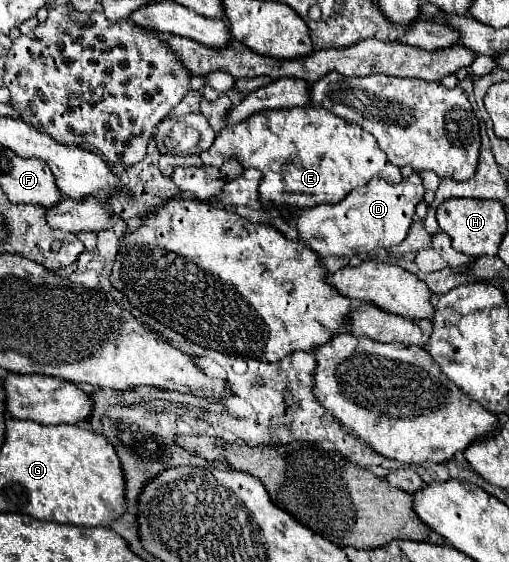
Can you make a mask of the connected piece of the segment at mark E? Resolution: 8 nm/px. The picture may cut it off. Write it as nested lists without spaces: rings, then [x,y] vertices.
[[[316,106],[252,114],[222,130],[214,146],[200,152],[202,162],[214,168],[220,168],[230,156],[236,156],[242,166],[258,166],[262,170],[260,198],[264,206],[288,204],[294,208],[312,208],[318,204],[336,204],[350,190],[364,186],[374,176],[390,184],[402,180],[400,168],[390,164],[370,132]]]

